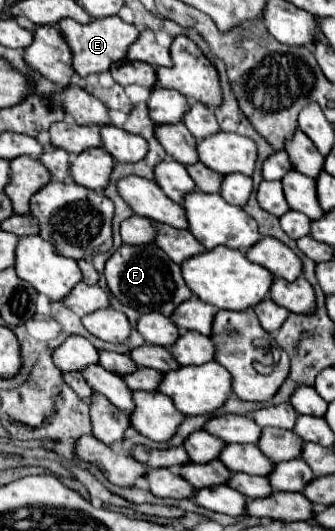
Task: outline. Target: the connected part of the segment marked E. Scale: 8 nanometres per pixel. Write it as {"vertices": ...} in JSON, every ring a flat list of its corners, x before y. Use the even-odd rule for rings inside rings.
{"vertices":[[106,16,100,20,92,20,90,24,80,24,76,20,64,18,60,22,60,32,64,34,66,42,70,44,70,50,74,54,74,70,78,72,80,78,86,78,88,74,98,74,98,72,108,72,112,64,124,62,128,48,136,42,138,38,138,28,132,24,126,24,120,16]]}

